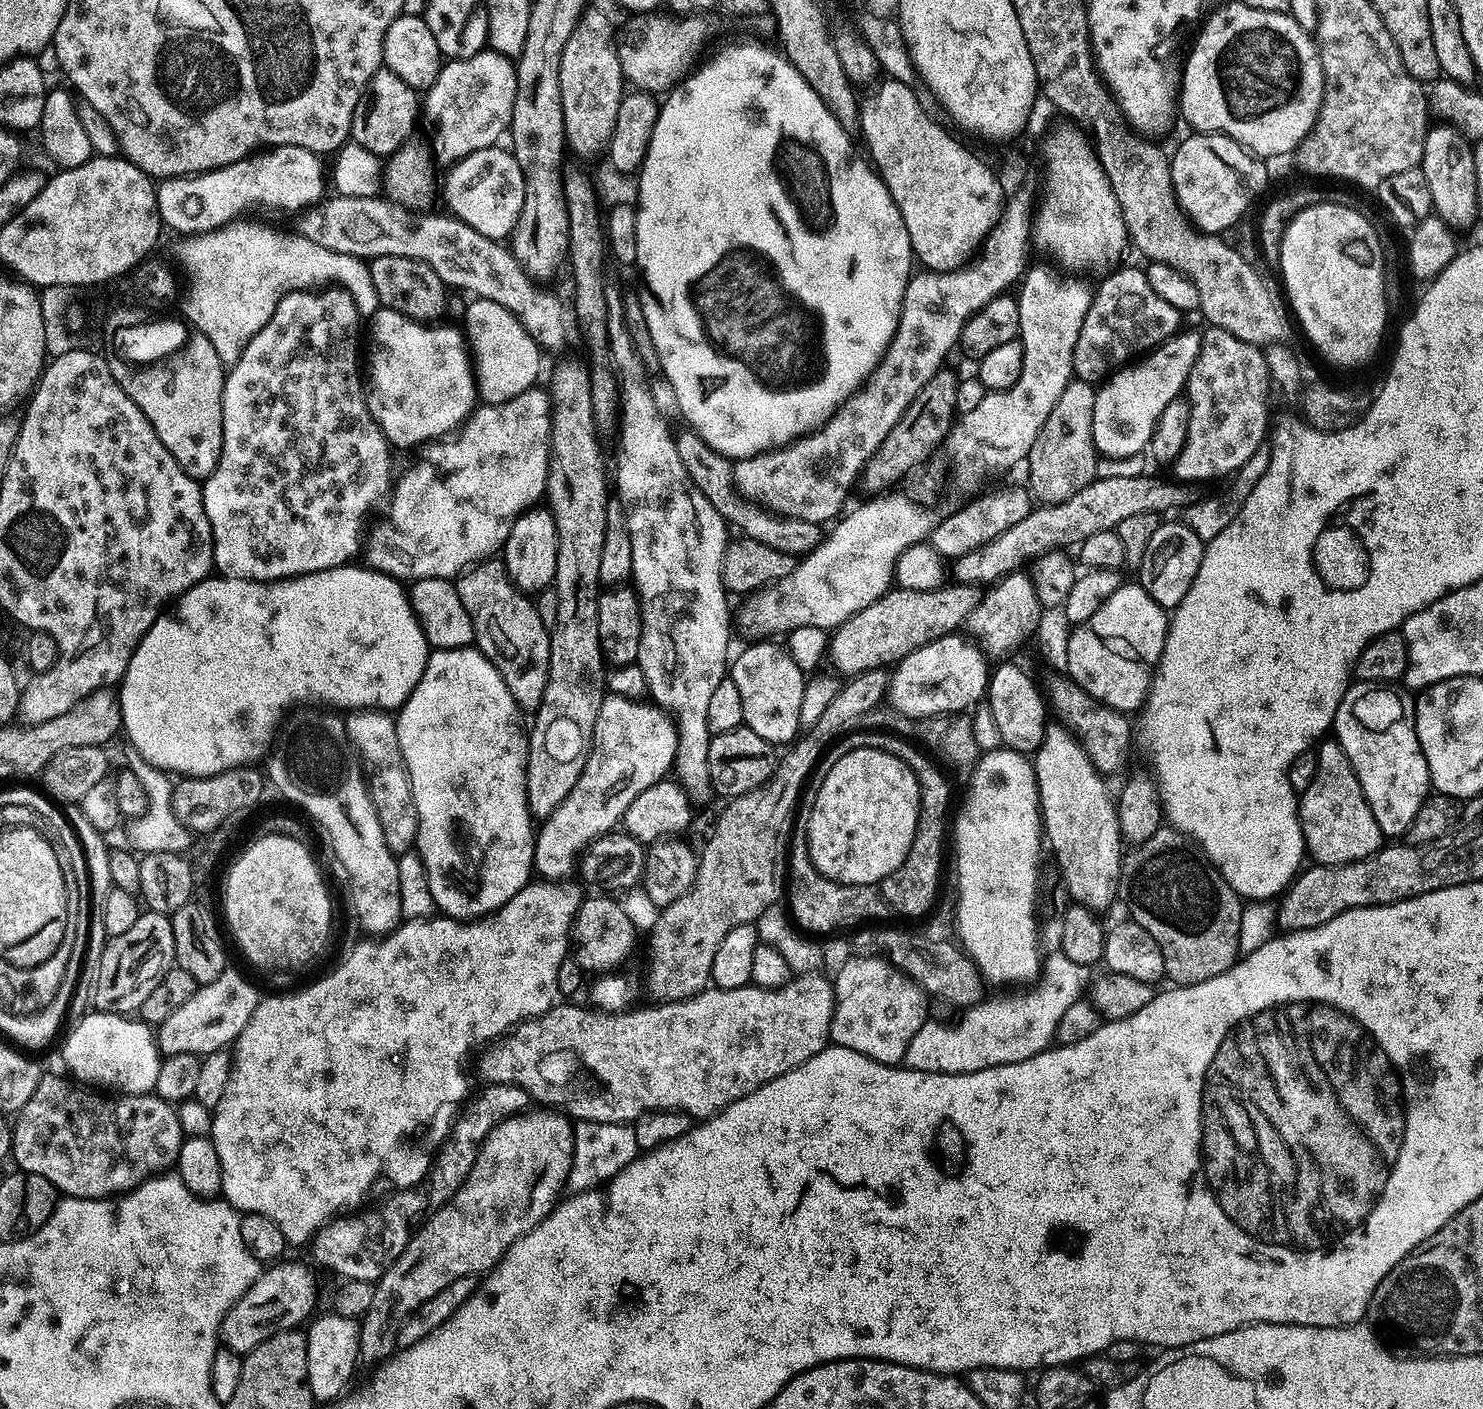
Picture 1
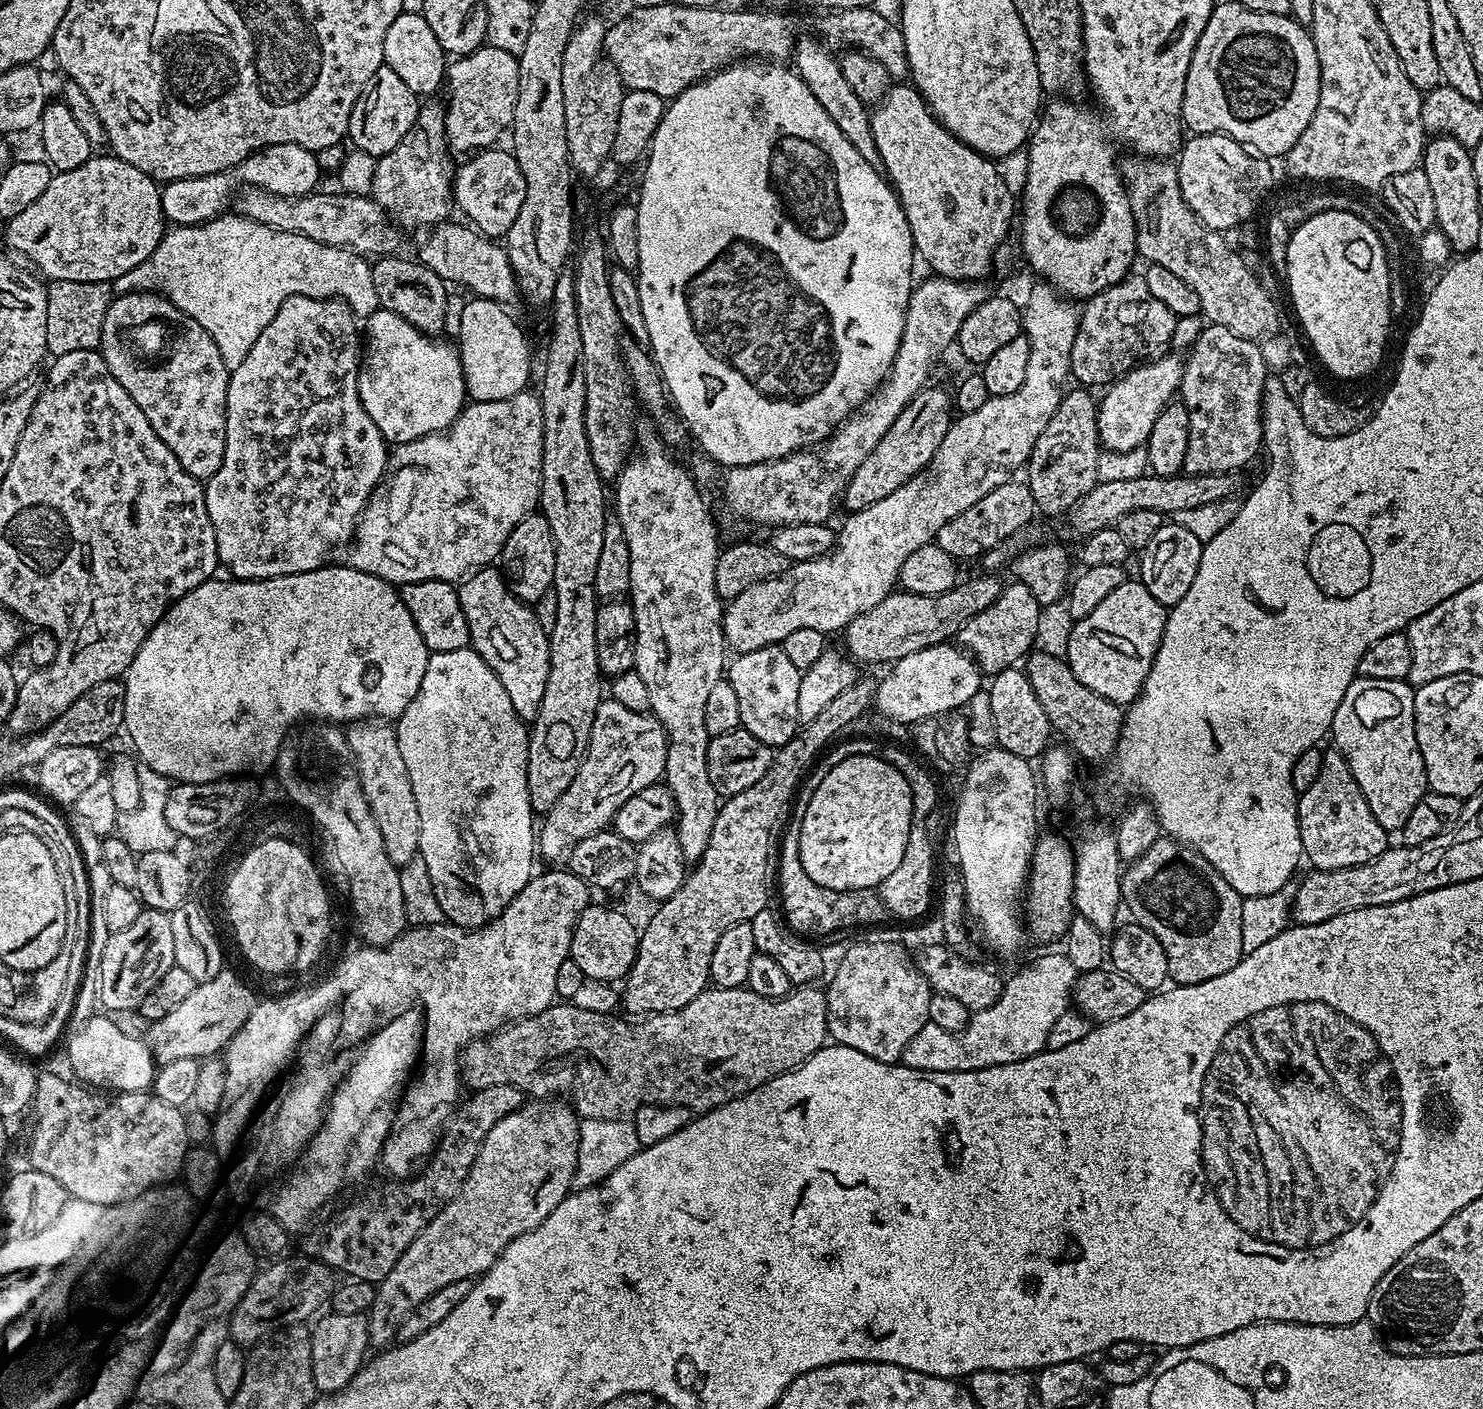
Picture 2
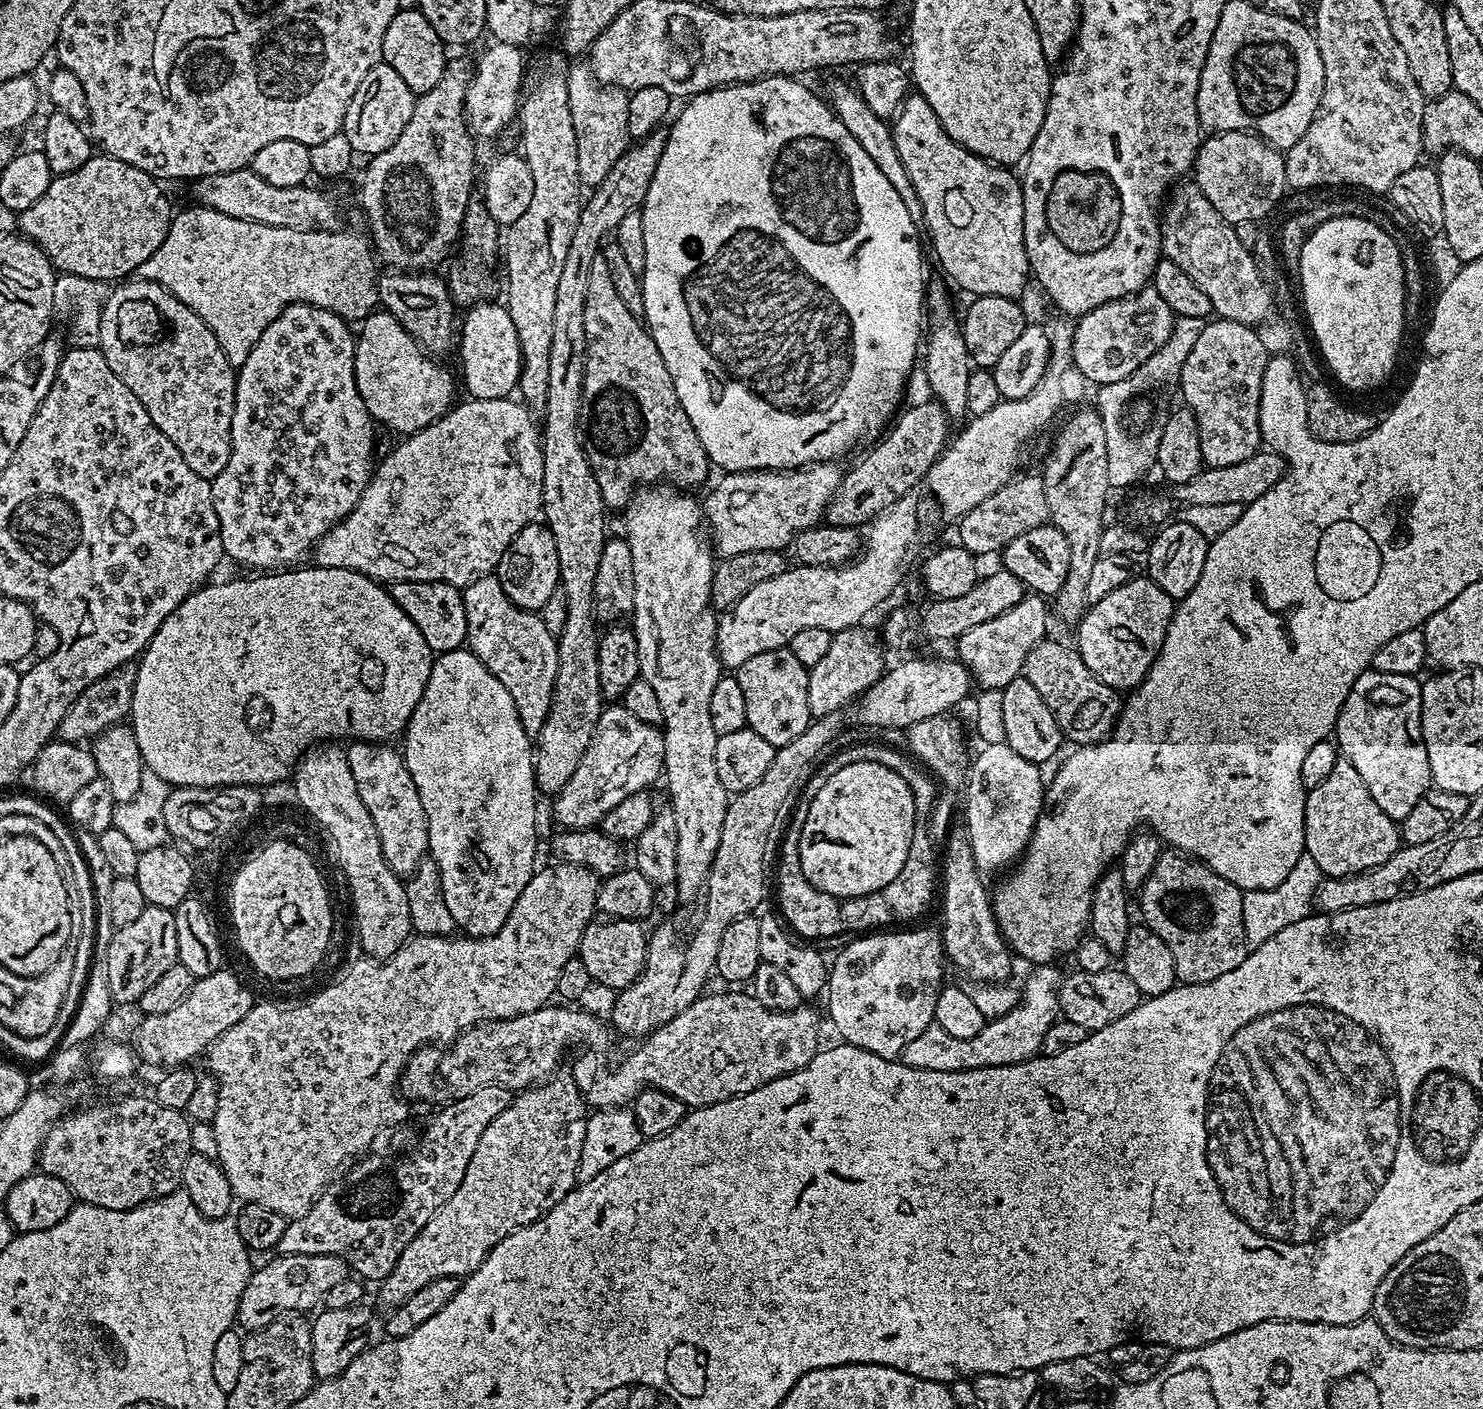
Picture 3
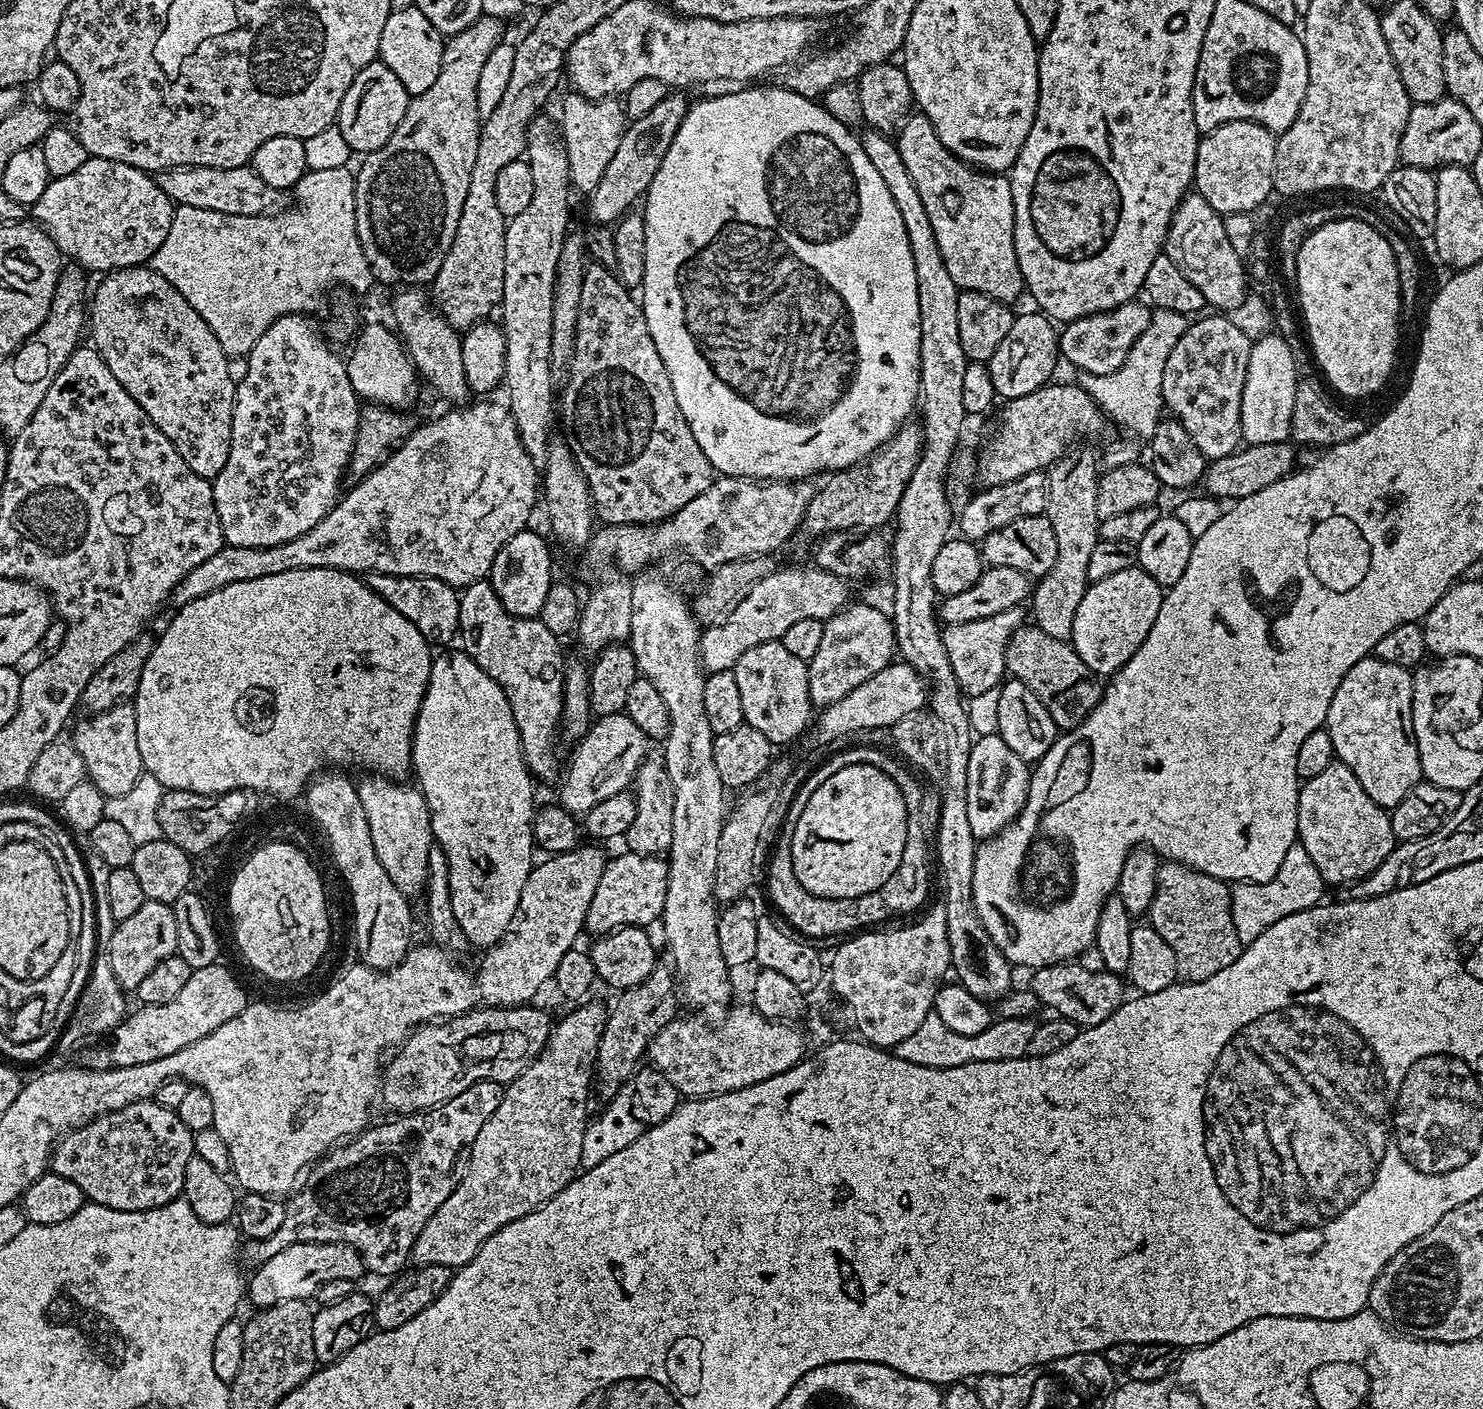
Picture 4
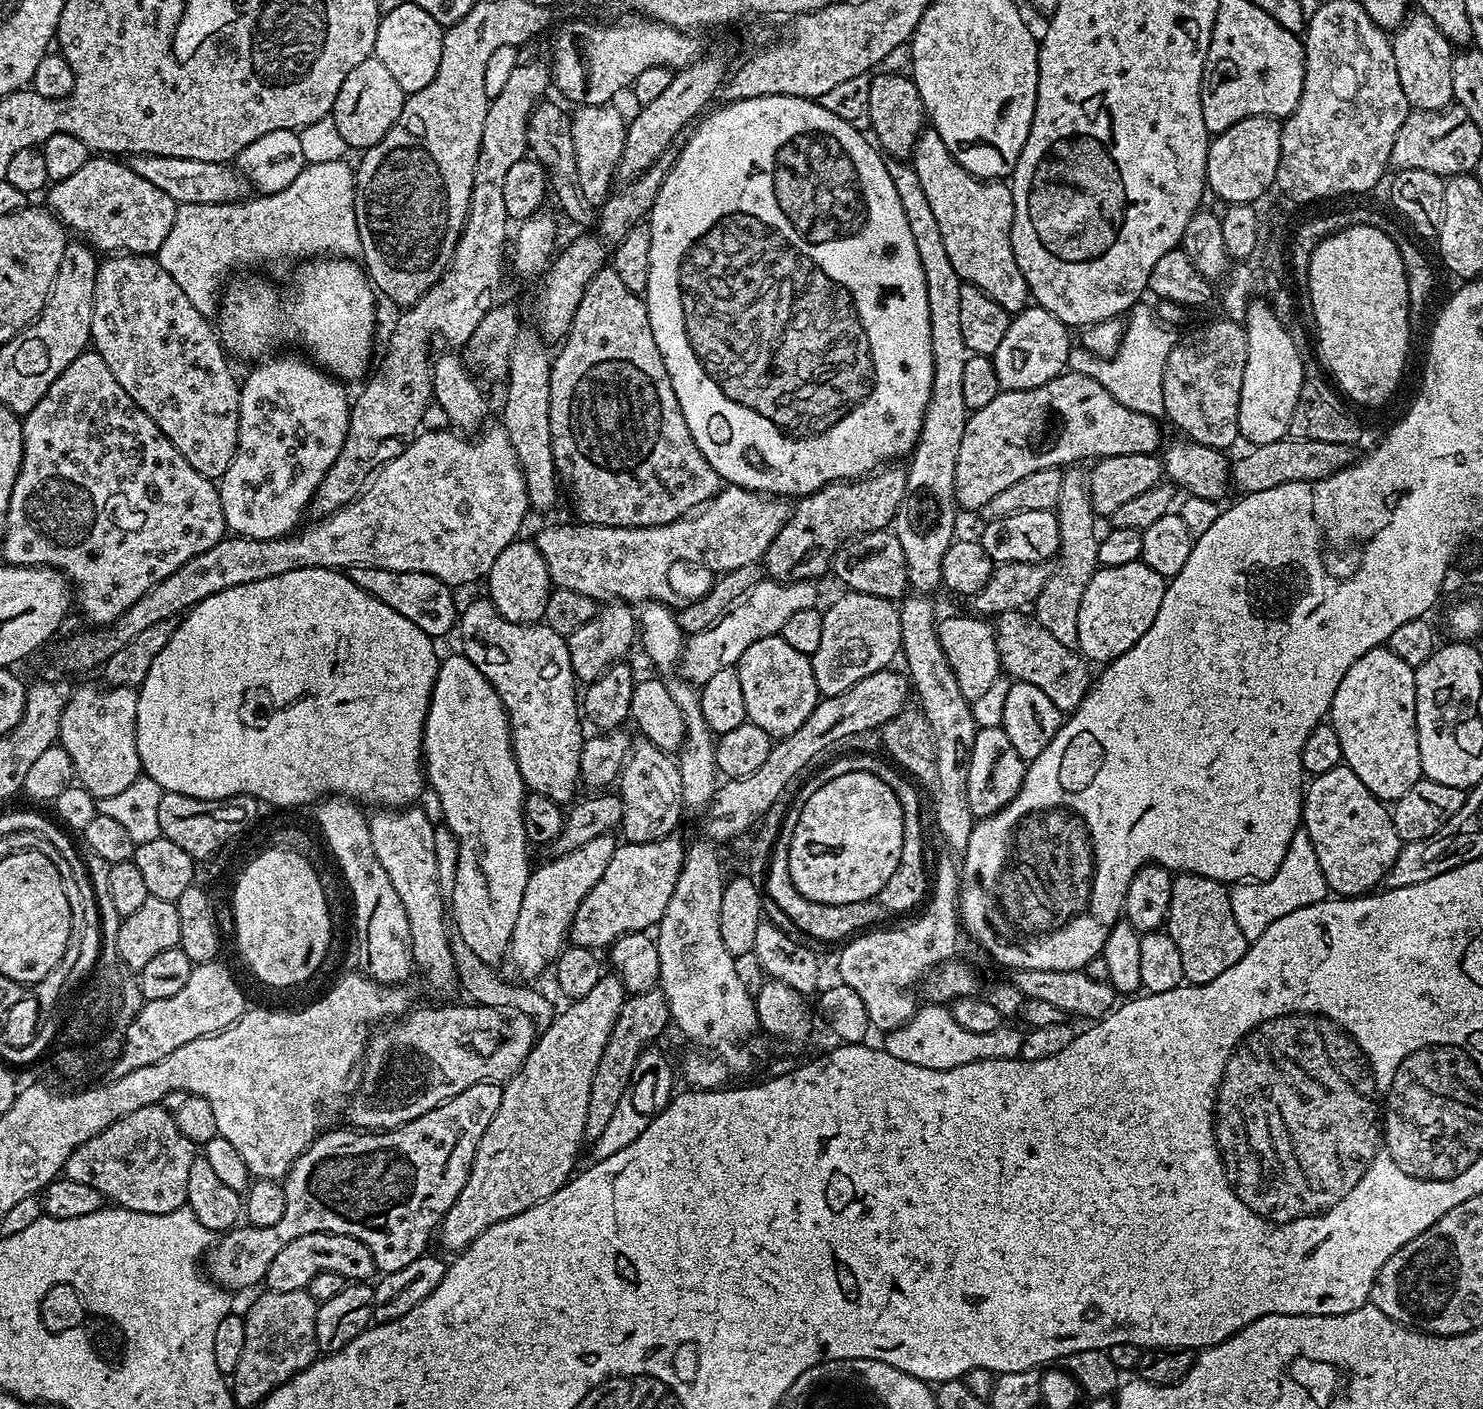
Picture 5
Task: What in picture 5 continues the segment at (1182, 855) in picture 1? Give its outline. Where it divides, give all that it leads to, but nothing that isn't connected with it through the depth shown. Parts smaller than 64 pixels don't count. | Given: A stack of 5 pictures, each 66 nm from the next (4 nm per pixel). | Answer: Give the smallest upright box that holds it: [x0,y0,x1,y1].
[1166,872,1250,984]

